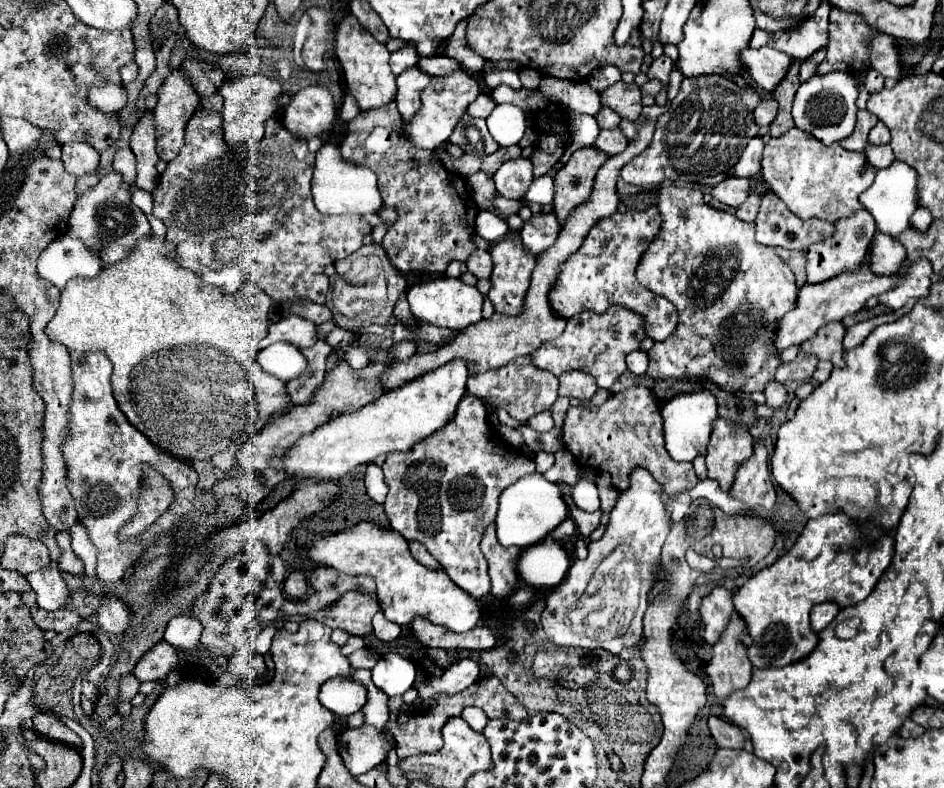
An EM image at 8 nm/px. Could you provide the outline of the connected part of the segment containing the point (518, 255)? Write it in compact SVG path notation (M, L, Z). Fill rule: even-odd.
M520 238L498 240L490 248L490 254L492 254L492 260L494 260L494 270L492 270L492 276L490 276L492 286L490 286L490 292L486 296L492 300L496 312L514 316L524 306L524 296L526 296L526 290L528 290L528 284L530 284L532 270L536 266L536 256L524 250L524 244L520 242Z

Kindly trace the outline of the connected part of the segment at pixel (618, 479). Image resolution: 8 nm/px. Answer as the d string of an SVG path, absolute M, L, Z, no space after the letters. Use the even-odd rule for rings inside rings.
M628 388L624 392L612 394L602 406L576 406L568 408L562 424L562 440L566 450L570 450L580 462L590 462L602 466L612 474L618 488L628 486L628 472L634 464L648 468L660 484L664 484L664 500L670 494L684 492L692 488L698 478L690 462L674 462L664 448L662 416L654 394L648 388Z

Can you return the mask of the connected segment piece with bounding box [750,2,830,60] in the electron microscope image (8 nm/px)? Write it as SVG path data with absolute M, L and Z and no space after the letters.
M822 2L820 8L808 16L804 24L798 28L786 32L764 32L760 28L754 30L750 46L752 48L774 48L780 52L790 54L792 58L808 58L812 56L818 48L824 48L828 42L828 14L830 14L830 4Z

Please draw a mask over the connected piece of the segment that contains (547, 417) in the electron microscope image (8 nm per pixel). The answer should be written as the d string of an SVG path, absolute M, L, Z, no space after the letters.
M546 410L546 412L540 412L540 414L532 416L532 418L526 422L526 426L530 426L530 428L536 430L536 432L548 432L548 430L552 430L552 428L554 428L552 412Z

